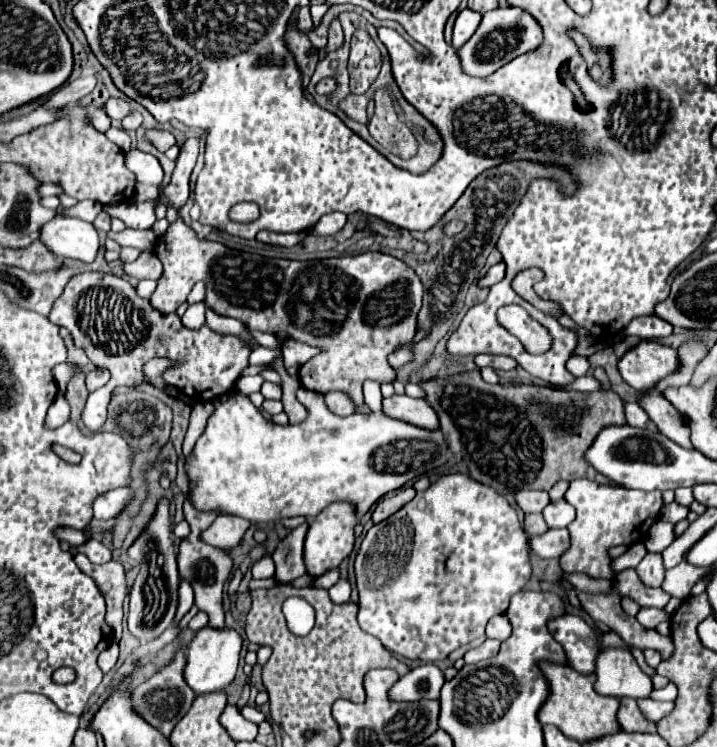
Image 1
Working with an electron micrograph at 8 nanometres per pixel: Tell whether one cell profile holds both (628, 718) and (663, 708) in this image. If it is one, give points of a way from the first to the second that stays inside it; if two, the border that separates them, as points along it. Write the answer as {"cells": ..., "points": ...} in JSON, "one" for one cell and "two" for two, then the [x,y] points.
{"cells":"two","points":[[637,701],[639,708],[641,709],[641,712],[643,712],[643,714],[649,720],[652,720],[653,722],[657,723]]}

